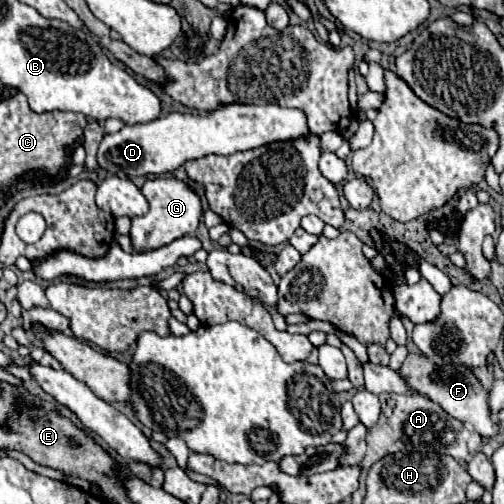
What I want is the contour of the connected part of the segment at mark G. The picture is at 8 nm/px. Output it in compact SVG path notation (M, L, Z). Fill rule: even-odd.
M153 178L147 180L141 188L143 196L149 200L149 212L145 216L133 216L131 218L131 244L135 252L149 252L157 250L165 244L171 244L173 240L193 234L197 230L199 218L203 214L199 196L181 180L177 178Z

